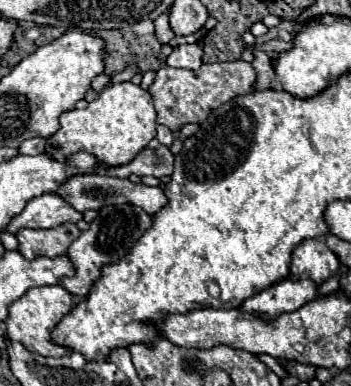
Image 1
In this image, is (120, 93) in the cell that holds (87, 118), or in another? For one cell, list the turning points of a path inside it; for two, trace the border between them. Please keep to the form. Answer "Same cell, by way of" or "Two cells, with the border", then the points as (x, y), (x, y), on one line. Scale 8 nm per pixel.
Same cell, by way of (104, 118)

